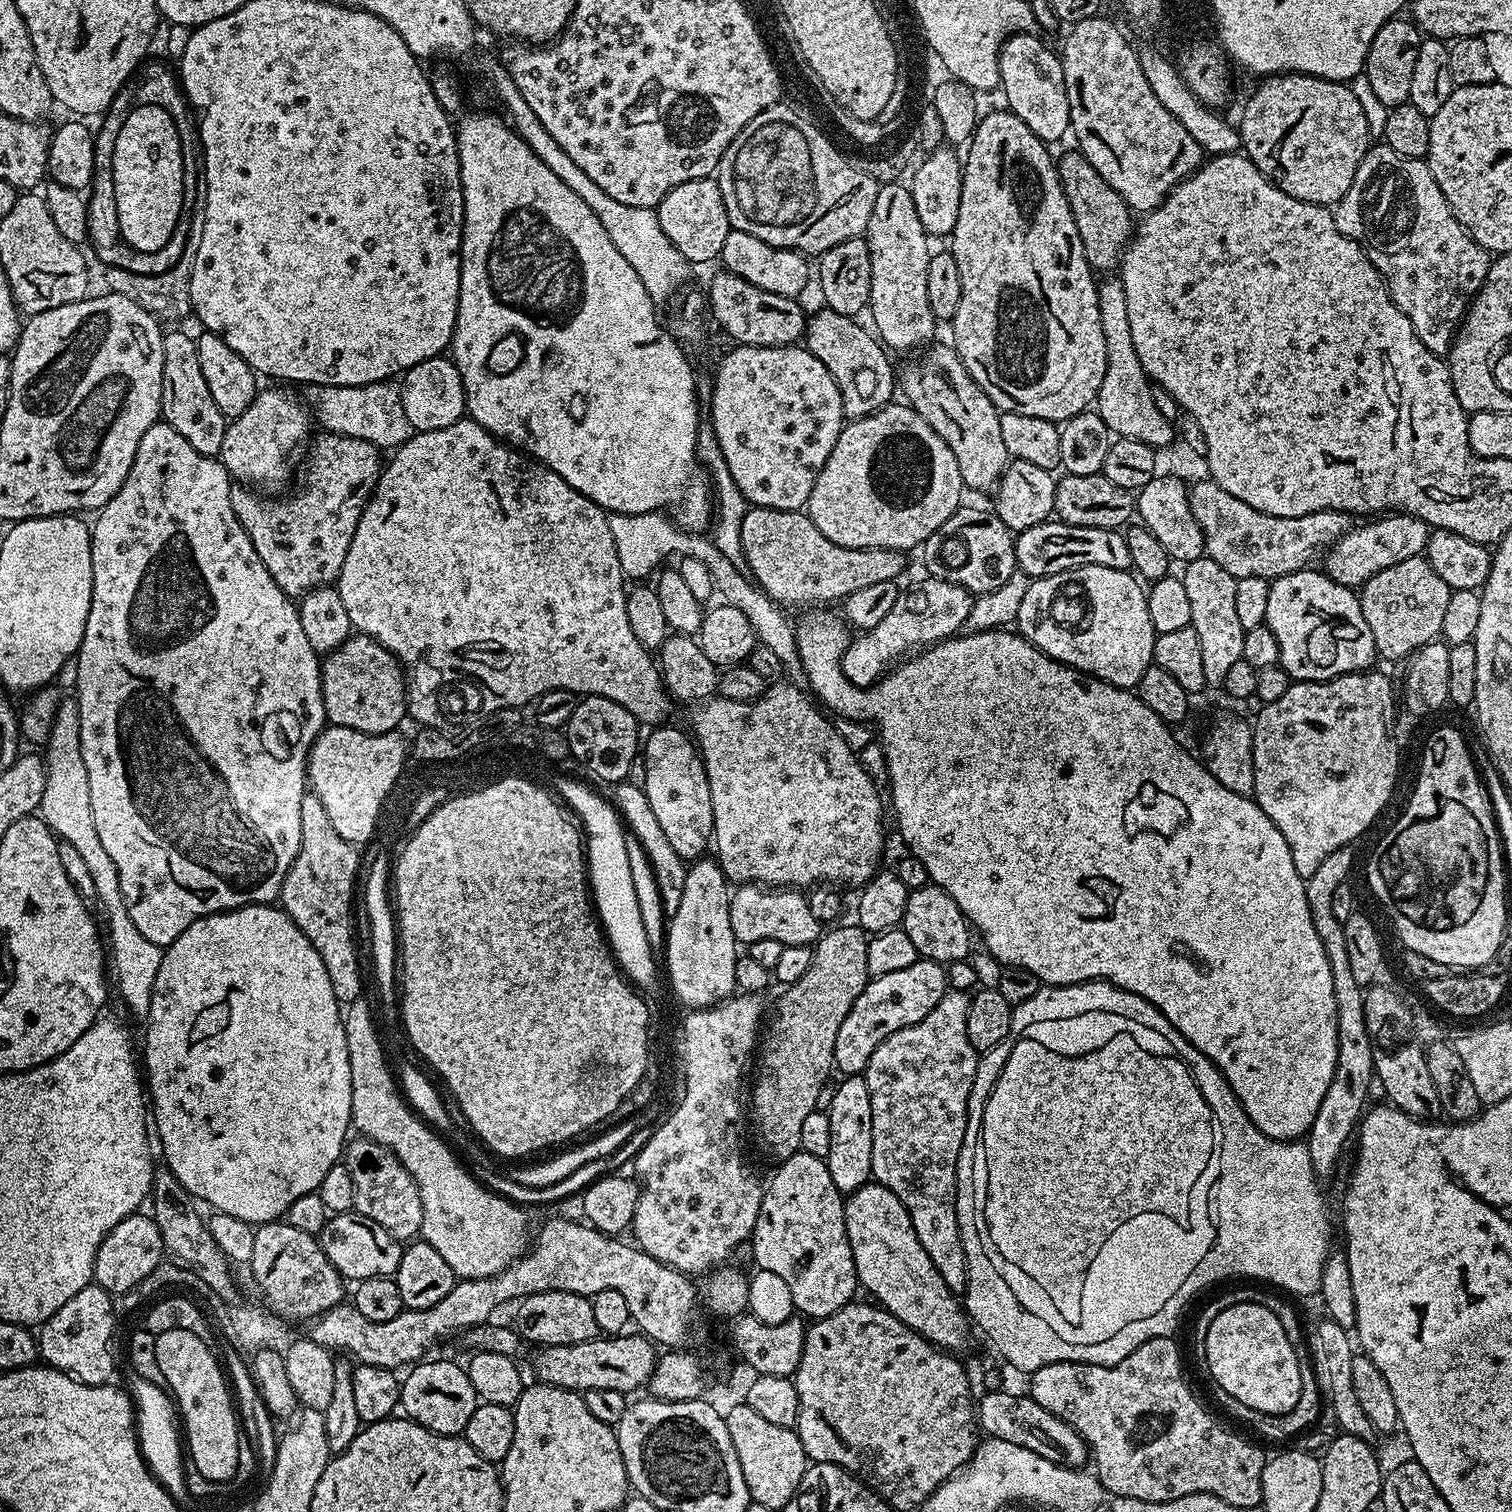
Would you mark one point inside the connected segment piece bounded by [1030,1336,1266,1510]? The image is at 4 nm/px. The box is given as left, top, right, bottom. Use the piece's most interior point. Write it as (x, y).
(1151, 1440)

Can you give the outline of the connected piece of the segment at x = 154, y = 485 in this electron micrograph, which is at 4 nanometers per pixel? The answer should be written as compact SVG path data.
M158 422L146 430L142 436L142 442L138 442L138 454L134 454L134 466L130 466L130 474L126 482L122 484L122 490L110 498L110 502L105 508L99 509L96 525L91 525L92 534L92 565L94 566L94 582L92 583L92 601L90 602L90 614L86 618L86 630L80 643L80 650L75 657L76 663L76 693L74 699L80 708L80 753L82 762L86 762L86 774L90 778L90 810L94 813L94 830L98 830L98 839L110 854L110 859L114 861L114 866L118 870L118 882L122 886L122 898L126 902L126 910L130 913L130 918L134 921L134 926L138 926L138 931L150 942L167 946L186 930L198 918L218 914L219 912L231 912L234 908L241 908L247 904L271 904L279 897L280 887L294 862L294 858L300 849L300 839L302 838L302 798L306 791L306 773L308 770L308 751L312 748L312 743L316 737L324 731L326 727L326 717L324 714L324 695L322 694L322 678L320 677L321 657L310 646L310 641L306 639L306 633L302 631L299 607L294 603L293 597L287 596L274 582L270 570L262 566L262 558L258 558L258 550L250 542L242 522L232 509L230 494L234 484L230 479L224 465L214 456L203 456L174 430L163 422Z

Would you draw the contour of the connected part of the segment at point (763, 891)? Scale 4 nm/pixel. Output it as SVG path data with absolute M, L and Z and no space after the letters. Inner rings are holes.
M746 884L731 893L730 930L741 945L762 942L762 938L774 938L784 946L812 946L822 935L822 924L811 913L809 897L800 890L777 890L772 886Z

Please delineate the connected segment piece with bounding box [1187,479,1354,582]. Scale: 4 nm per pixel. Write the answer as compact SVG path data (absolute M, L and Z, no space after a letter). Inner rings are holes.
M1213 479L1193 483L1187 497L1204 535L1205 553L1237 580L1257 576L1271 582L1279 576L1307 569L1308 560L1314 559L1316 552L1331 549L1354 527L1349 513L1334 510L1302 514L1298 518L1262 514L1254 510L1254 506L1246 506L1242 498L1226 494L1226 490L1222 490Z

